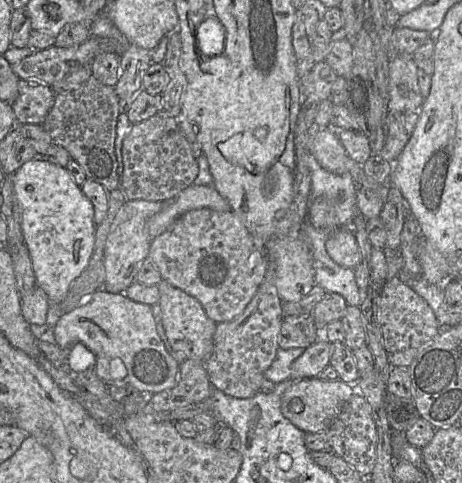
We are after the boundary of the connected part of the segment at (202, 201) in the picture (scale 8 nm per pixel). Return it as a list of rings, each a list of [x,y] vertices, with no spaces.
[[[190,185],[171,201],[165,202],[164,208],[148,220],[148,232],[153,240],[180,216],[191,210],[209,208],[218,212],[231,211],[228,202],[217,192],[213,186]]]

